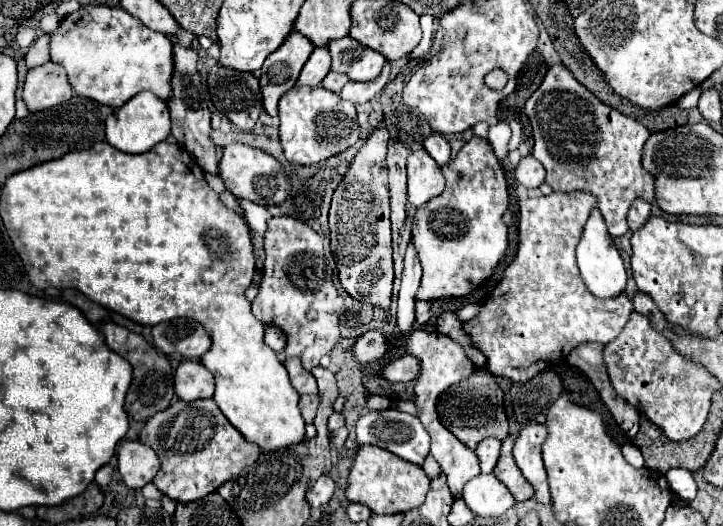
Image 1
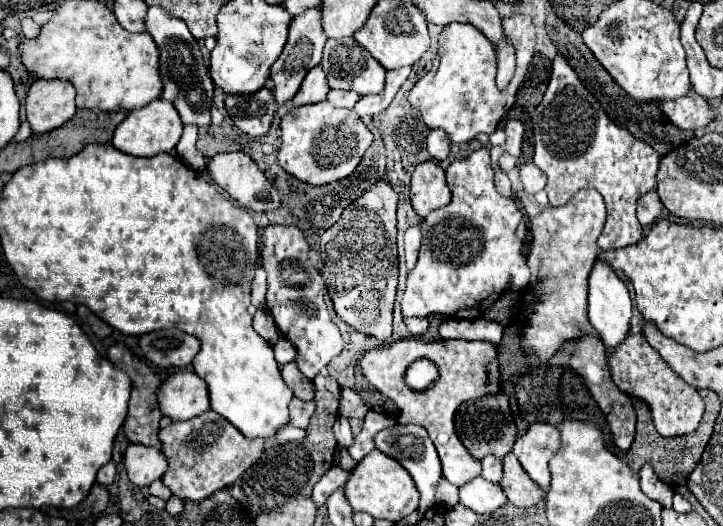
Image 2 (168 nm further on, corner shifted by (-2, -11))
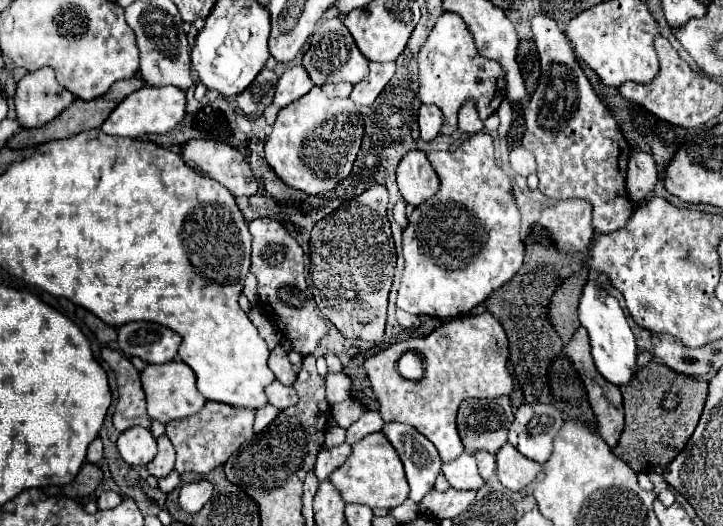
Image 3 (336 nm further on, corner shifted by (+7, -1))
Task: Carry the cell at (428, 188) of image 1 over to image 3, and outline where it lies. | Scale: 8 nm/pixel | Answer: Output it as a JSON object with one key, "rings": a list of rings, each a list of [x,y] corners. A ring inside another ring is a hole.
{"rings":[[[418,149],[408,151],[402,157],[402,161],[396,167],[396,179],[404,201],[414,207],[430,199],[440,187],[438,175],[432,169],[426,153]]]}

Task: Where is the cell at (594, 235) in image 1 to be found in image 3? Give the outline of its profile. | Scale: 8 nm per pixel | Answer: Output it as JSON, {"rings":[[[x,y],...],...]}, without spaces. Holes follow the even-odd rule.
{"rings":[[[588,283],[584,287],[582,299],[580,299],[580,307],[578,307],[578,315],[580,315],[580,323],[588,329],[590,335],[590,343],[592,343],[592,357],[596,363],[596,369],[600,371],[600,375],[610,381],[612,385],[628,385],[638,369],[636,357],[638,357],[638,345],[634,339],[634,333],[624,317],[622,307],[618,305],[618,301],[608,295],[606,291],[598,289],[596,283]]]}

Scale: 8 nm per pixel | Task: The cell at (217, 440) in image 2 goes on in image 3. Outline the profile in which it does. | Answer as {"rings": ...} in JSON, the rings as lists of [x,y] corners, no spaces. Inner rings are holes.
{"rings":[[[208,401],[198,415],[182,419],[182,421],[172,421],[170,425],[166,425],[166,435],[176,449],[176,467],[174,469],[178,473],[196,471],[196,473],[206,475],[216,465],[226,463],[226,459],[244,441],[252,439],[254,415],[256,415],[256,409],[234,409],[232,405],[226,405],[226,403]]]}

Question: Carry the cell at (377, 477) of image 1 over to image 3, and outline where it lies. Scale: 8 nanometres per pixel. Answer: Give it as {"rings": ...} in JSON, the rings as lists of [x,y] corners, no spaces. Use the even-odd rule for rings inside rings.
{"rings":[[[382,431],[370,433],[352,445],[352,455],[330,475],[330,481],[338,485],[346,503],[362,503],[368,507],[394,509],[408,499],[408,481],[404,465]]]}

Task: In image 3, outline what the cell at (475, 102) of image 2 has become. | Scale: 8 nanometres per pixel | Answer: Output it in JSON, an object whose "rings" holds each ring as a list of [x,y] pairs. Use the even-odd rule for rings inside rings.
{"rings":[[[444,13],[434,29],[430,31],[426,43],[418,53],[418,97],[422,103],[434,103],[444,113],[442,135],[450,135],[458,129],[458,109],[466,99],[474,99],[480,109],[480,119],[490,117],[504,99],[504,73],[496,61],[480,57],[474,37],[466,23],[456,13]]]}

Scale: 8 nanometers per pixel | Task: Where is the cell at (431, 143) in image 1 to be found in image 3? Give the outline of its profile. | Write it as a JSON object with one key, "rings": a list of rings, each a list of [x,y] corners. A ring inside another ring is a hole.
{"rings":[[[422,105],[418,111],[418,125],[420,125],[422,139],[432,141],[440,133],[442,111],[436,105]]]}

